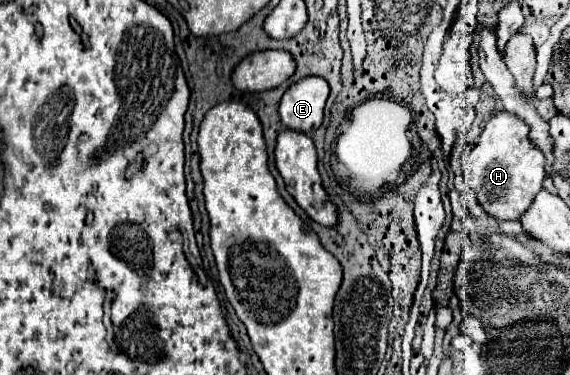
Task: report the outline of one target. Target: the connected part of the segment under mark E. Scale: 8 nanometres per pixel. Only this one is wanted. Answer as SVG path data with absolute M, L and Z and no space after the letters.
M305 76L283 94L279 116L285 128L313 132L323 122L323 108L329 98L329 84L319 76Z

